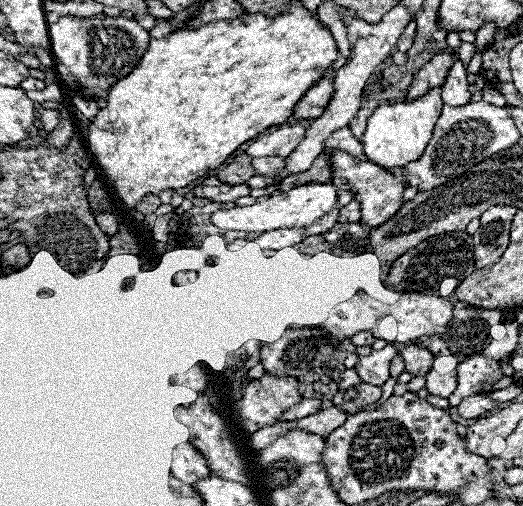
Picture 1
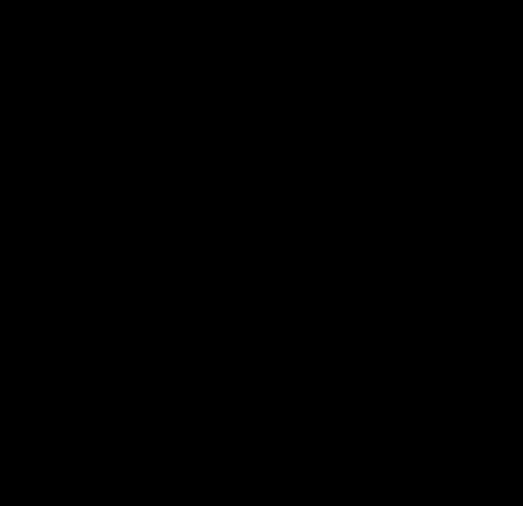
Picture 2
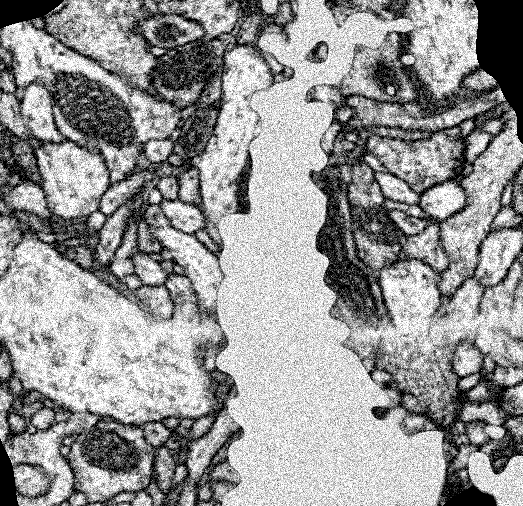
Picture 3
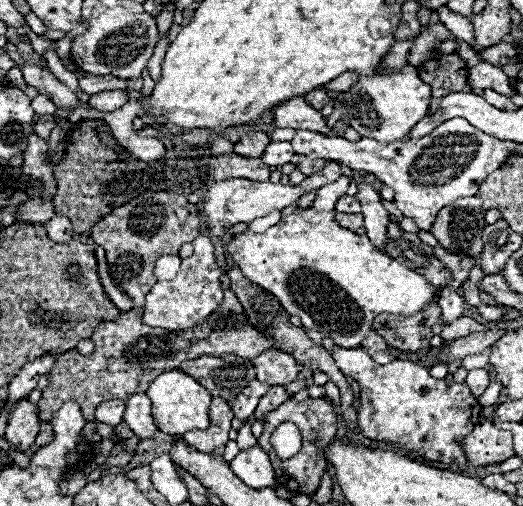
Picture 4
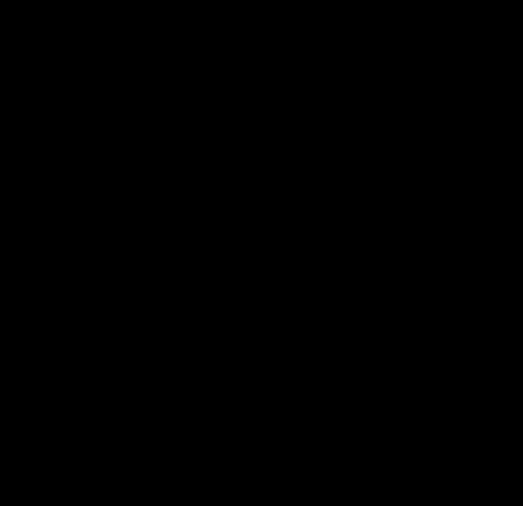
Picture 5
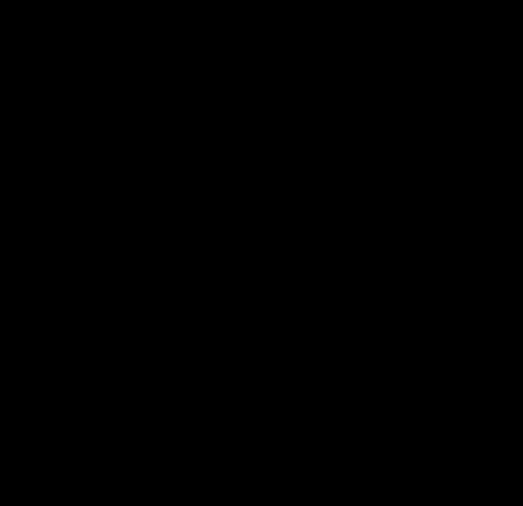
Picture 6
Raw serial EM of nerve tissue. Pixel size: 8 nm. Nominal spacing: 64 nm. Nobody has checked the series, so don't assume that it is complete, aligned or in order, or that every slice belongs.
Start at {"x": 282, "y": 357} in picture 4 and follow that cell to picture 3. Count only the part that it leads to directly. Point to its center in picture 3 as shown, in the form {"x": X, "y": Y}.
{"x": 364, "y": 190}

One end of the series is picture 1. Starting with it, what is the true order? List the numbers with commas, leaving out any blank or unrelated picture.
1, 3, 4

